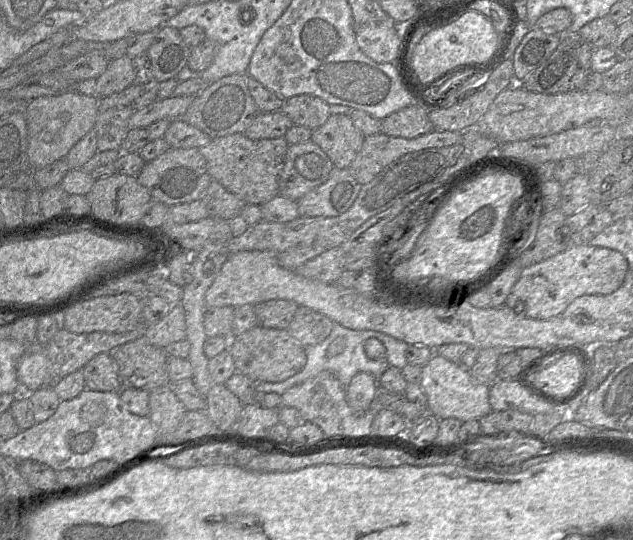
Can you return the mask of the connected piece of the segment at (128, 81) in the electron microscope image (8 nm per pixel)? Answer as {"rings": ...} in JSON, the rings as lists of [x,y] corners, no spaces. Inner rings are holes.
{"rings":[[[128,56],[111,60],[106,70],[96,79],[98,97],[123,92],[134,84],[135,73],[132,59]]]}

